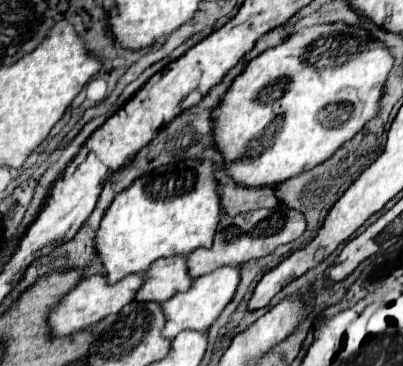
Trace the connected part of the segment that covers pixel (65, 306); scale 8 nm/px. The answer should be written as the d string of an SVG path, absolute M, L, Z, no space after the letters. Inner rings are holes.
M103 274L85 276L83 282L79 282L71 292L67 292L67 296L63 296L63 300L49 312L51 336L67 336L67 334L75 334L79 330L87 330L89 326L97 324L105 316L119 312L125 304L133 302L135 292L141 288L141 284L143 284L141 274L131 274L115 284L109 284Z

